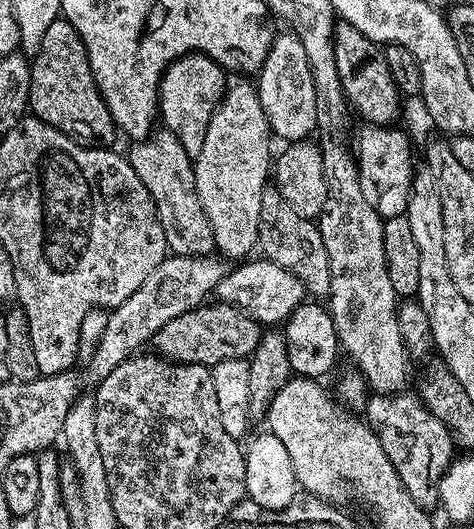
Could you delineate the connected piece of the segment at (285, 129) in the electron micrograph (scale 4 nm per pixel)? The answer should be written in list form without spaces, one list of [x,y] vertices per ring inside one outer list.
[[[284,32],[276,33],[271,40],[271,47],[265,56],[265,64],[257,71],[257,89],[261,108],[265,112],[265,120],[269,124],[272,135],[276,139],[284,138],[284,143],[302,142],[312,137],[318,127],[316,93],[313,86],[313,72],[309,60],[305,56],[305,48],[295,34]]]

